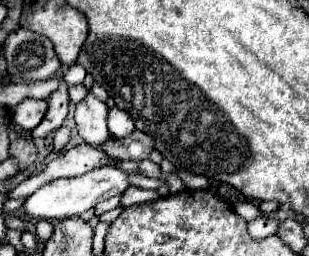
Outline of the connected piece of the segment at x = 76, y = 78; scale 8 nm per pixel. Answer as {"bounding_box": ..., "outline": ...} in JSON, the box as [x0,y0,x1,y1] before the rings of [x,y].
{"bounding_box":[64,65,86,87],"outline":[[[72,65],[72,67],[68,67],[68,71],[64,73],[64,81],[66,81],[68,87],[82,83],[84,77],[86,77],[86,71],[84,71],[82,65]]]}

